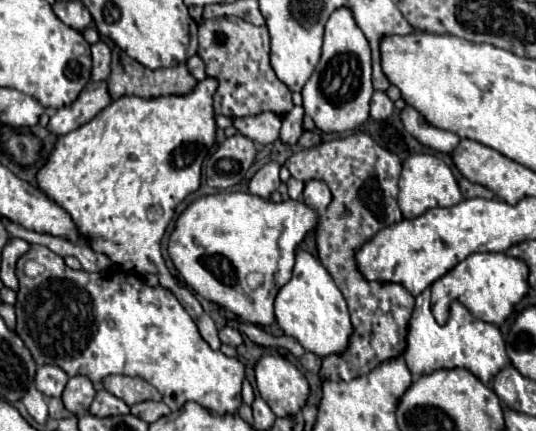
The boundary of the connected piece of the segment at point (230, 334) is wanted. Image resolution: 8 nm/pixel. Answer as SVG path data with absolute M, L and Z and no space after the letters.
M231 326L221 328L221 330L219 330L219 338L221 338L223 344L229 344L229 346L233 346L233 348L237 348L237 346L243 342L241 334L239 334L235 328L231 328Z

